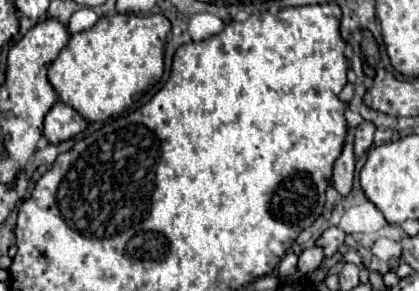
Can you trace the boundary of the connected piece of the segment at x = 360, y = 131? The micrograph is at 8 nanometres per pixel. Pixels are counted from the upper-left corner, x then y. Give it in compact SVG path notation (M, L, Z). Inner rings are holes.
M364 121L356 127L356 135L354 135L354 153L362 155L364 151L368 151L372 147L372 137L374 137L374 123Z

